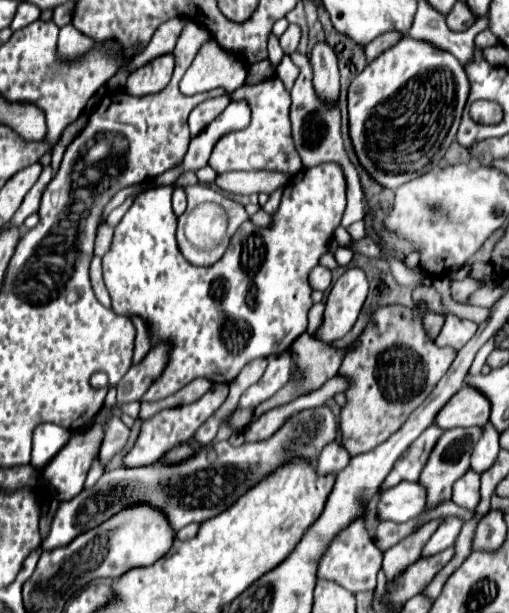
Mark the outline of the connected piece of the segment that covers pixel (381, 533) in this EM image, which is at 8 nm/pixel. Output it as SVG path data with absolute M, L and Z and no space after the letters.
M418 518L404 522L404 524L392 524L392 522L380 522L376 528L376 536L374 536L374 544L378 546L380 552L386 552L388 548L392 548L394 544L398 544L400 540L404 540L406 536L412 534L412 530L420 524Z

